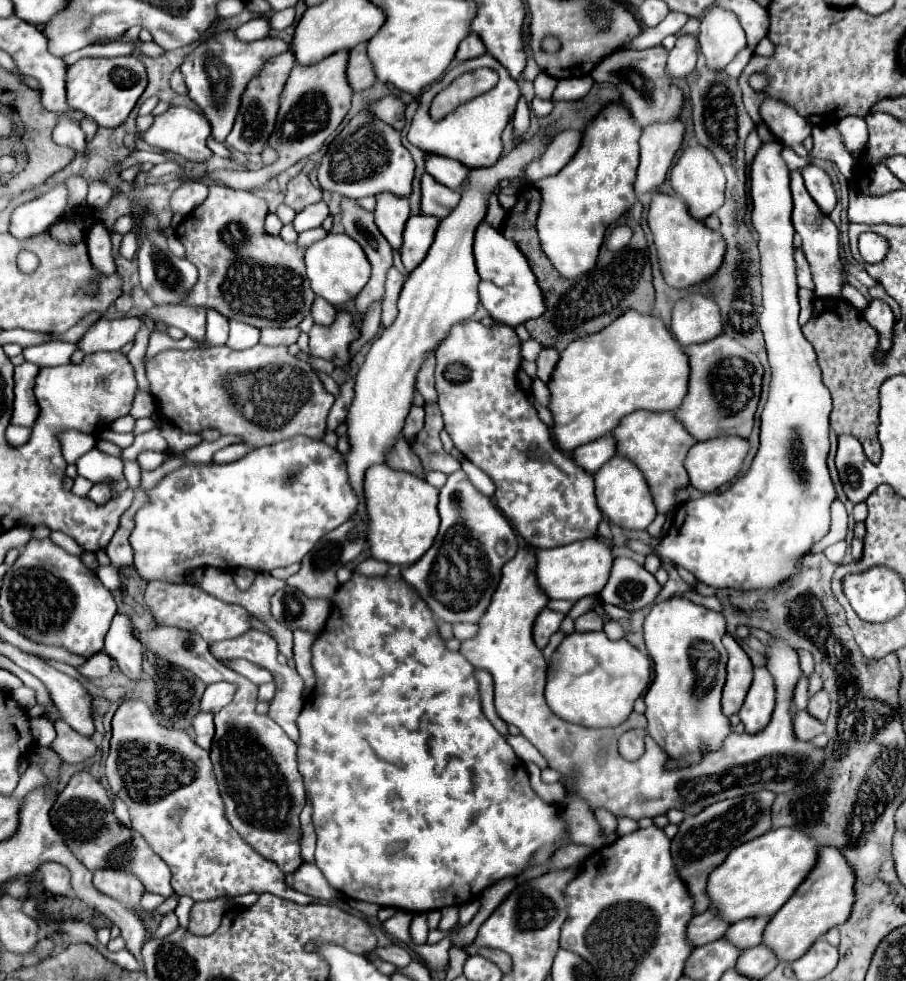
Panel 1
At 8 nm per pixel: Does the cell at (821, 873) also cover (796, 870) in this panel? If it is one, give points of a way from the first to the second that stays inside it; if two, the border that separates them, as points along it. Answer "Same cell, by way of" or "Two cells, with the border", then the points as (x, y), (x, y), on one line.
Two cells, with the border (783, 908), (783, 905), (789, 901), (791, 895), (797, 890), (797, 887), (805, 880), (808, 872), (815, 866), (819, 845)

